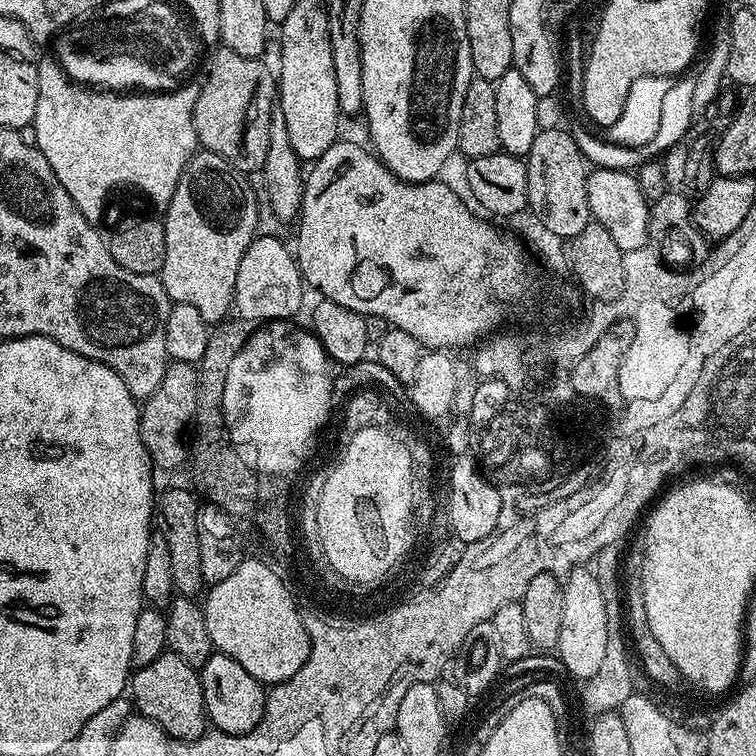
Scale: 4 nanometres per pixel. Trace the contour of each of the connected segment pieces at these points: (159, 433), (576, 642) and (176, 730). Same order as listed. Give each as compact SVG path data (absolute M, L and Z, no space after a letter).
M169 363L162 382L158 382L158 390L154 390L154 394L143 401L140 409L140 437L157 469L183 469L189 459L190 448L188 444L184 445L184 431L189 431L196 410L196 371L191 364Z
M587 567L573 568L563 585L562 630L558 630L555 651L560 652L565 670L583 682L595 674L602 663L602 654L606 654L606 602L602 599L602 586L598 586L595 571Z
M166 650L154 658L150 666L136 668L131 673L130 699L139 715L150 718L150 722L158 722L158 726L162 726L164 733L173 741L199 740L209 727L200 673L197 669L186 666L186 662L182 662L182 658L173 652Z

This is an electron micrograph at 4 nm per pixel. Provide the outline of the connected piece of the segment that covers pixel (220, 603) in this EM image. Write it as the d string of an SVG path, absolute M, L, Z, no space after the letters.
M263 559L241 560L230 578L222 578L222 582L211 585L207 592L202 607L215 651L224 652L246 666L248 673L265 686L280 684L302 670L312 644L308 641L300 609Z

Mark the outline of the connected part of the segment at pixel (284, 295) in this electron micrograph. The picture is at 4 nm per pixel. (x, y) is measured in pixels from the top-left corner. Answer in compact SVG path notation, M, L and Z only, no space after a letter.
M257 235L250 242L242 262L238 266L236 279L235 311L242 319L256 319L259 322L270 320L291 321L292 316L304 304L306 285L300 274L300 266L291 247L283 244L280 236Z

